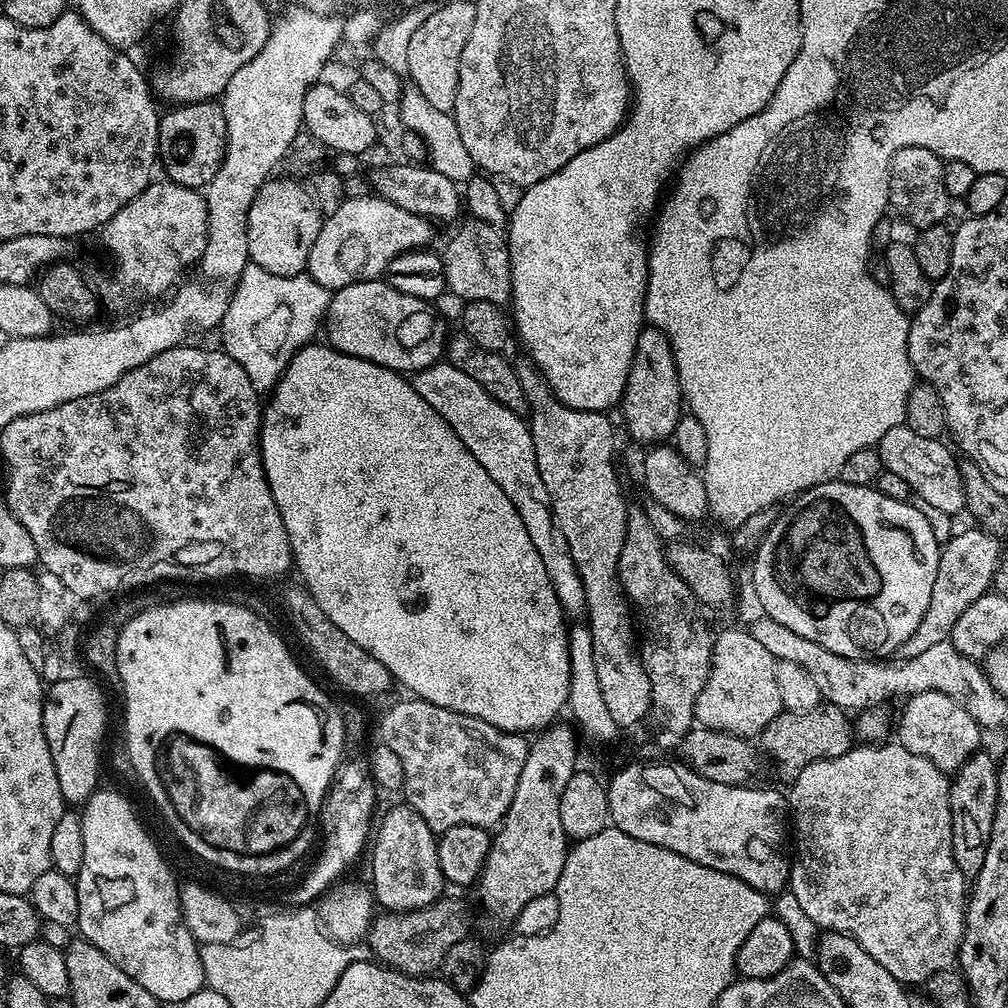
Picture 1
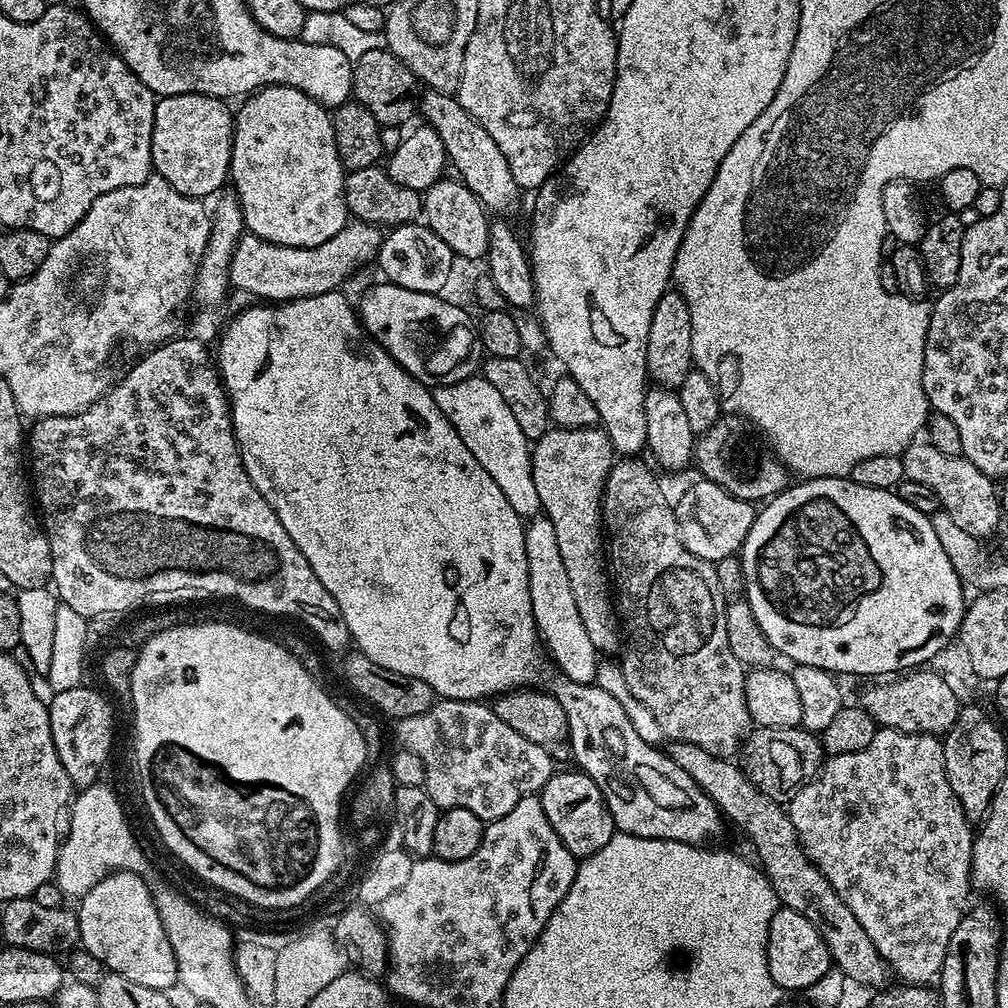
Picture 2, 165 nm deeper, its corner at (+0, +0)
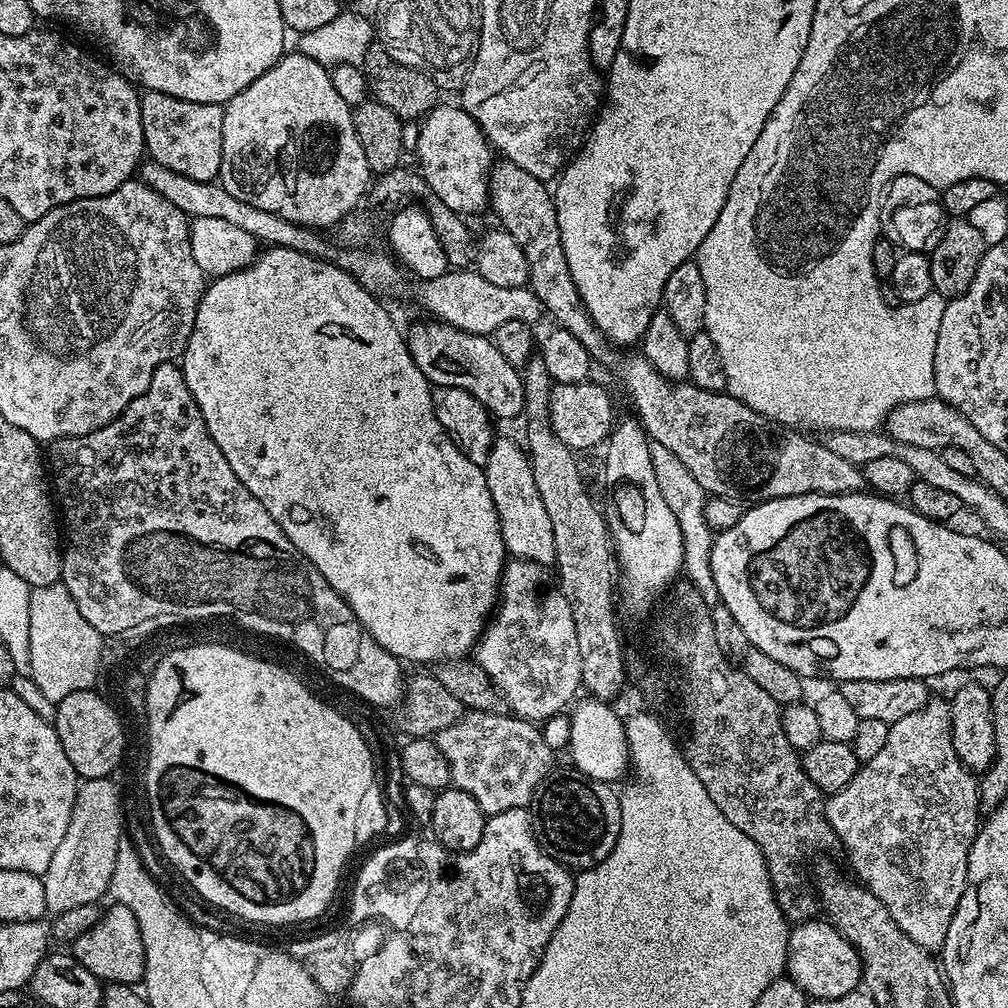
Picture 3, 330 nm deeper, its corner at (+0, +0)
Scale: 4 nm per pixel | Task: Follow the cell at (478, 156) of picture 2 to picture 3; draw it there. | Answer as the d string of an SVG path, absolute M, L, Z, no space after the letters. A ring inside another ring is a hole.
M501 159L499 162L493 163L488 174L488 199L490 201L491 211L496 211L496 216L500 219L499 227L510 234L510 238L514 238L514 242L518 242L518 246L522 246L522 252L526 254L526 262L528 263L528 284L533 294L540 299L541 307L548 313L552 314L556 319L555 323L567 330L570 334L574 334L574 338L578 338L578 342L582 342L582 346L586 346L586 350L592 355L593 361L597 365L600 364L604 368L609 368L614 375L620 379L620 384L624 387L626 395L632 399L632 404L636 407L634 412L635 419L639 420L644 431L648 433L648 439L654 442L662 442L682 462L686 469L690 470L690 474L694 476L695 481L702 486L708 494L713 497L724 497L726 499L739 502L759 502L762 500L777 500L778 498L790 498L791 496L805 496L813 492L814 494L826 494L827 496L837 496L838 494L846 494L847 492L858 492L865 487L864 474L861 465L846 462L846 458L842 458L839 454L834 454L830 450L826 450L826 446L819 440L811 440L811 435L805 434L803 431L781 426L771 420L766 419L762 414L758 414L750 406L746 406L740 400L728 395L727 391L711 392L710 390L702 390L697 384L691 382L677 382L662 378L662 374L658 374L658 370L654 370L654 366L639 351L621 350L612 341L606 338L606 334L602 334L602 330L598 330L598 326L590 318L590 314L586 310L586 306L582 302L582 298L578 294L578 286L574 286L574 274L570 274L570 266L566 262L566 250L562 248L562 234L558 230L558 214L556 213L556 201L553 193L550 191L549 185L543 180L534 178L534 174L526 174L526 170L522 170L522 166L511 164L509 160Z

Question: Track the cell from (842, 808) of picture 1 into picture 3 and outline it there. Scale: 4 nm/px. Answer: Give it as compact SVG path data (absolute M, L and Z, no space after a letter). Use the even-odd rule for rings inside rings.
M929 699L922 710L914 710L914 714L906 714L906 718L889 724L886 746L874 758L863 761L854 778L842 790L831 793L822 807L839 847L848 851L855 879L890 910L890 918L898 922L906 938L918 942L927 952L943 949L946 930L950 930L950 922L968 885L970 846L982 823L977 777L954 752L949 701Z

